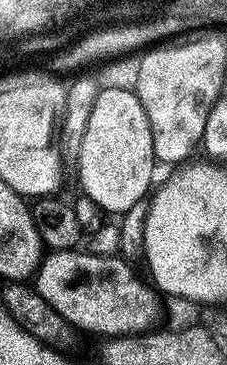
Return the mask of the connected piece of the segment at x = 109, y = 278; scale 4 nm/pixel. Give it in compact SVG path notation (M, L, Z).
M82 250L50 251L43 258L32 279L38 295L82 333L91 331L101 337L117 337L155 330L162 315L163 300L159 292L124 260L113 259L110 255L89 255Z

